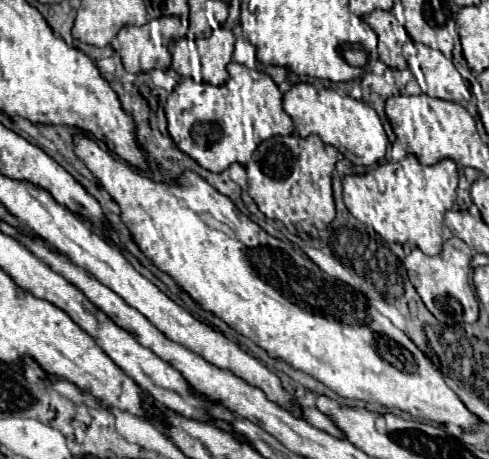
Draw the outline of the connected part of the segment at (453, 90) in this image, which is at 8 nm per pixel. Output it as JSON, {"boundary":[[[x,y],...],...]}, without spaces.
{"boundary":[[[416,44],[418,60],[422,66],[422,72],[426,76],[428,96],[448,100],[448,102],[464,102],[470,100],[470,88],[466,86],[464,78],[440,50],[432,50],[424,44]]]}

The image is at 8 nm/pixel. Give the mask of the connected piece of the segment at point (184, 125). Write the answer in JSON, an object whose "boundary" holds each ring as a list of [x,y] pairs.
{"boundary":[[[228,64],[230,80],[222,86],[196,84],[182,78],[166,102],[168,132],[182,152],[192,156],[202,168],[222,172],[230,164],[248,164],[256,146],[272,136],[288,136],[294,130],[292,118],[282,108],[282,94],[268,74],[248,70],[242,64]]]}

